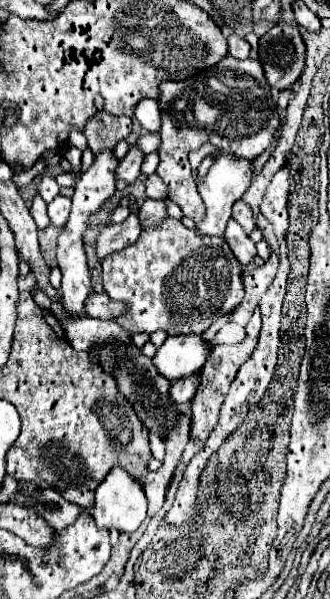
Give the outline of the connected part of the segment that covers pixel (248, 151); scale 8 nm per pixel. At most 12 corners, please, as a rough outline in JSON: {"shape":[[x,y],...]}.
{"shape":[[257,59],[163,81],[157,175],[203,219],[187,155],[253,159],[279,127]]}

